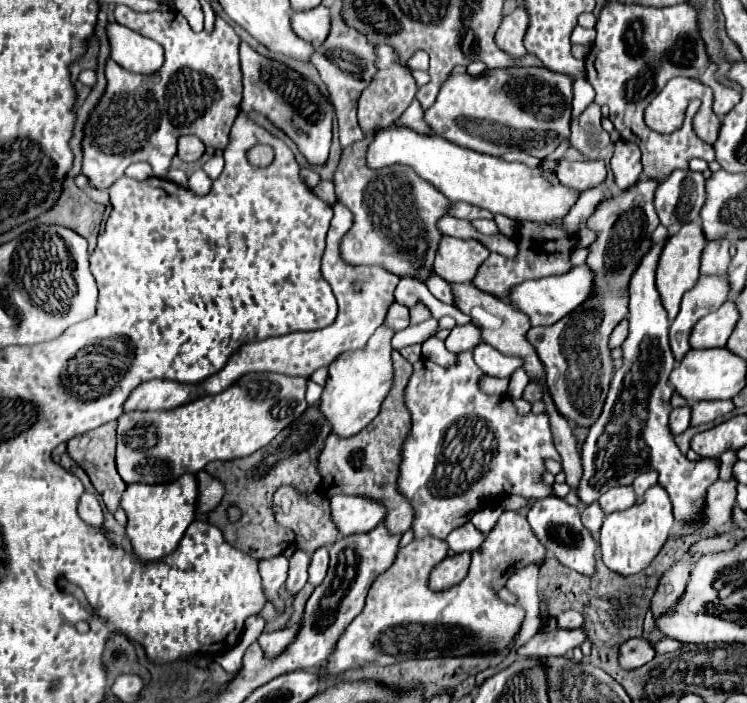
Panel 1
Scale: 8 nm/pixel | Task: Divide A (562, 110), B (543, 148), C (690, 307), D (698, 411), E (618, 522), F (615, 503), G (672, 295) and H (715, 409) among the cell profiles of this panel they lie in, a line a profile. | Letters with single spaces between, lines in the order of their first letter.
A B
C
D H
E
F
G

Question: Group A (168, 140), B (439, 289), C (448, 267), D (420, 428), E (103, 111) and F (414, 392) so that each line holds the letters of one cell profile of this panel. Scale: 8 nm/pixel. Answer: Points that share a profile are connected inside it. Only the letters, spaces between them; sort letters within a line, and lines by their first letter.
A E
B
C
D F

